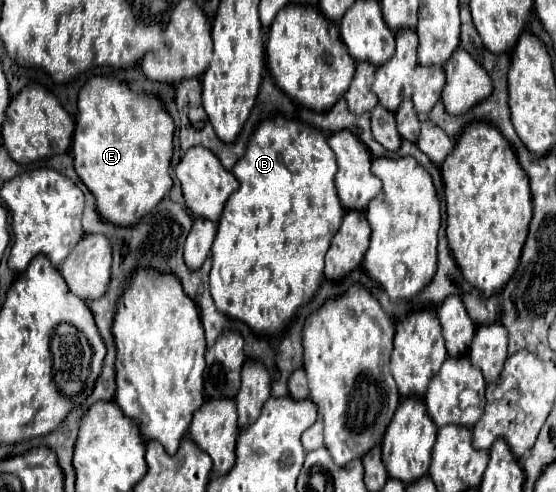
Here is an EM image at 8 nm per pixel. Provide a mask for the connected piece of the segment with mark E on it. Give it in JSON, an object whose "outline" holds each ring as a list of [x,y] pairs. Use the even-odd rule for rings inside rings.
{"outline":[[[92,76],[78,94],[76,130],[72,138],[74,168],[96,198],[98,214],[116,224],[132,226],[148,214],[172,188],[168,174],[174,122],[160,96],[134,92],[126,82]]]}

